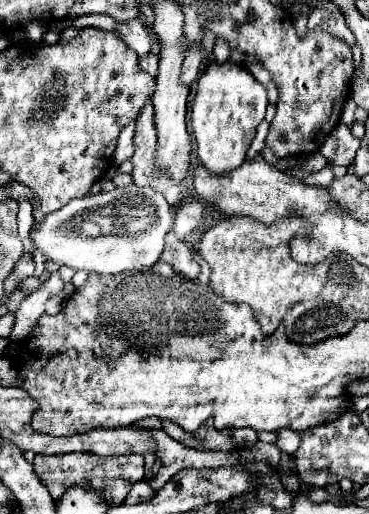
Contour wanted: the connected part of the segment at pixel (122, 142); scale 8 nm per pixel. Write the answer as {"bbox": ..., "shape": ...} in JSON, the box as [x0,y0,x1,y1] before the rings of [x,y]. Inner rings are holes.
{"bbox":[114,124,134,164],"shape":[[[128,124],[126,128],[122,128],[120,138],[118,138],[118,146],[116,146],[116,152],[114,152],[116,164],[122,164],[124,160],[132,158],[132,154],[134,154],[132,138],[134,138],[134,124]]]}

